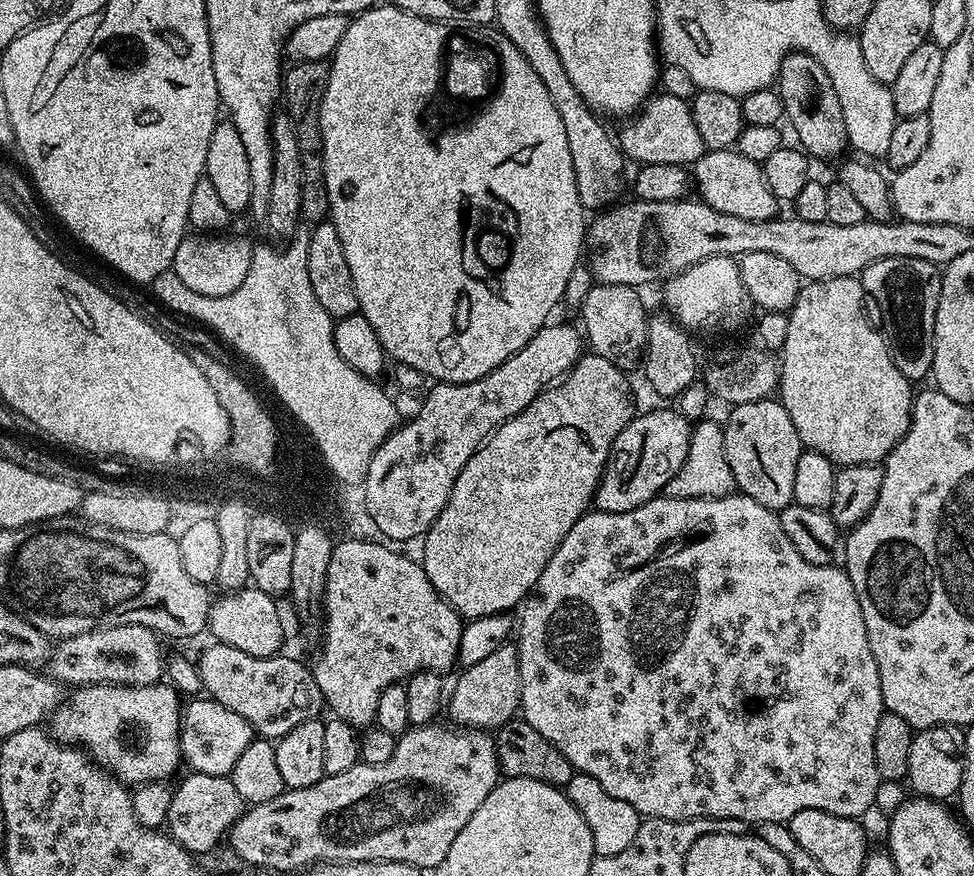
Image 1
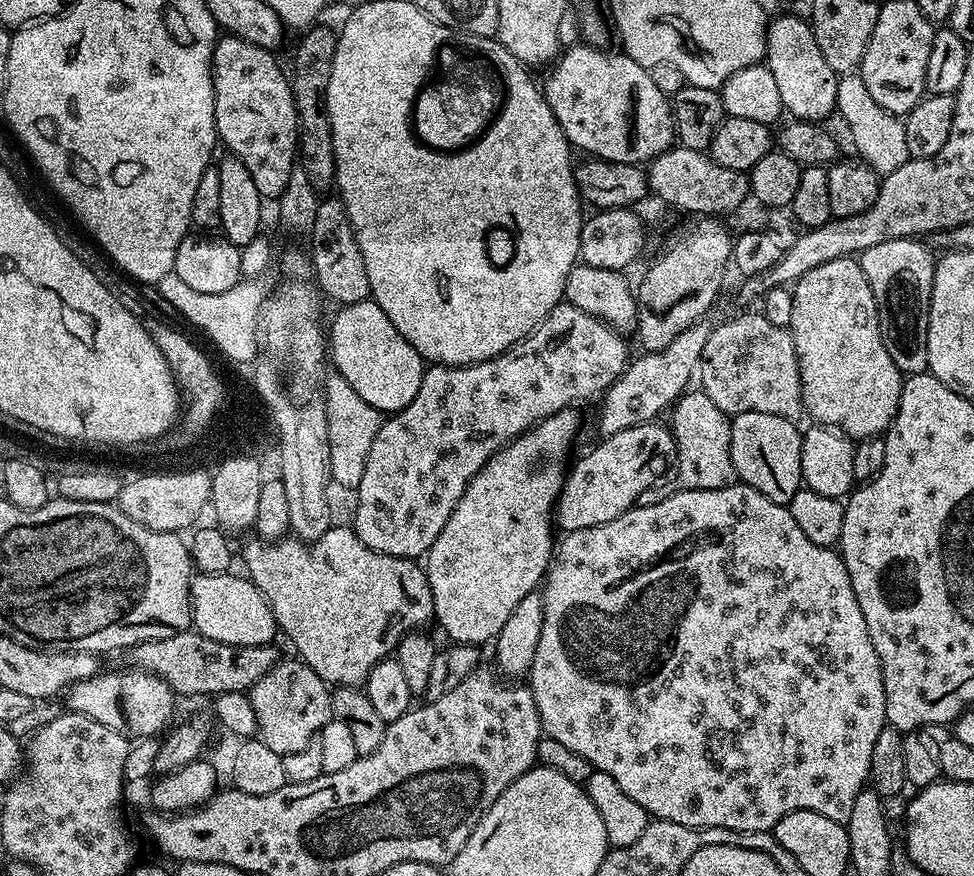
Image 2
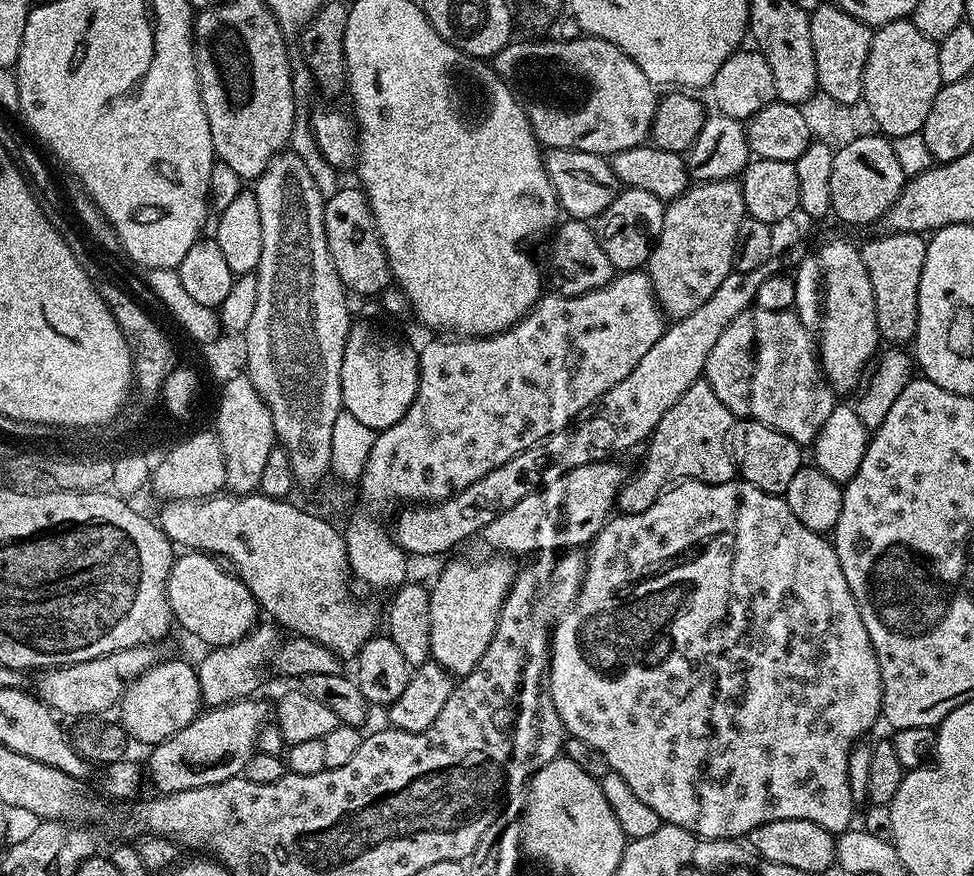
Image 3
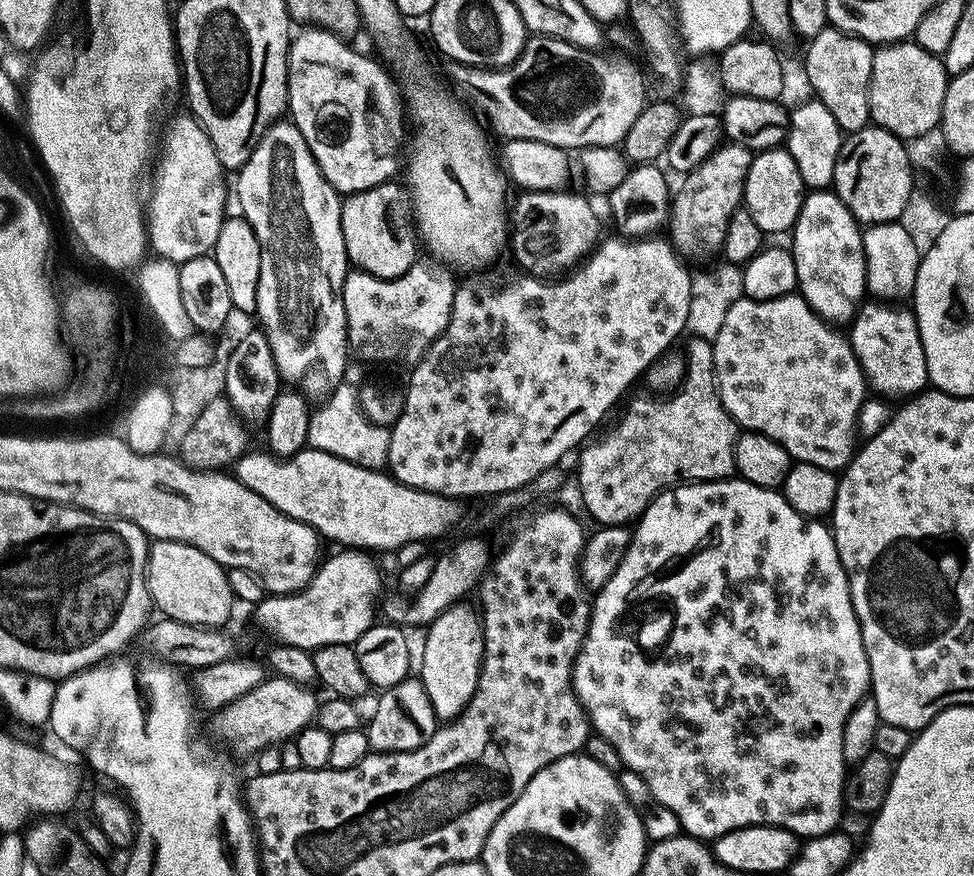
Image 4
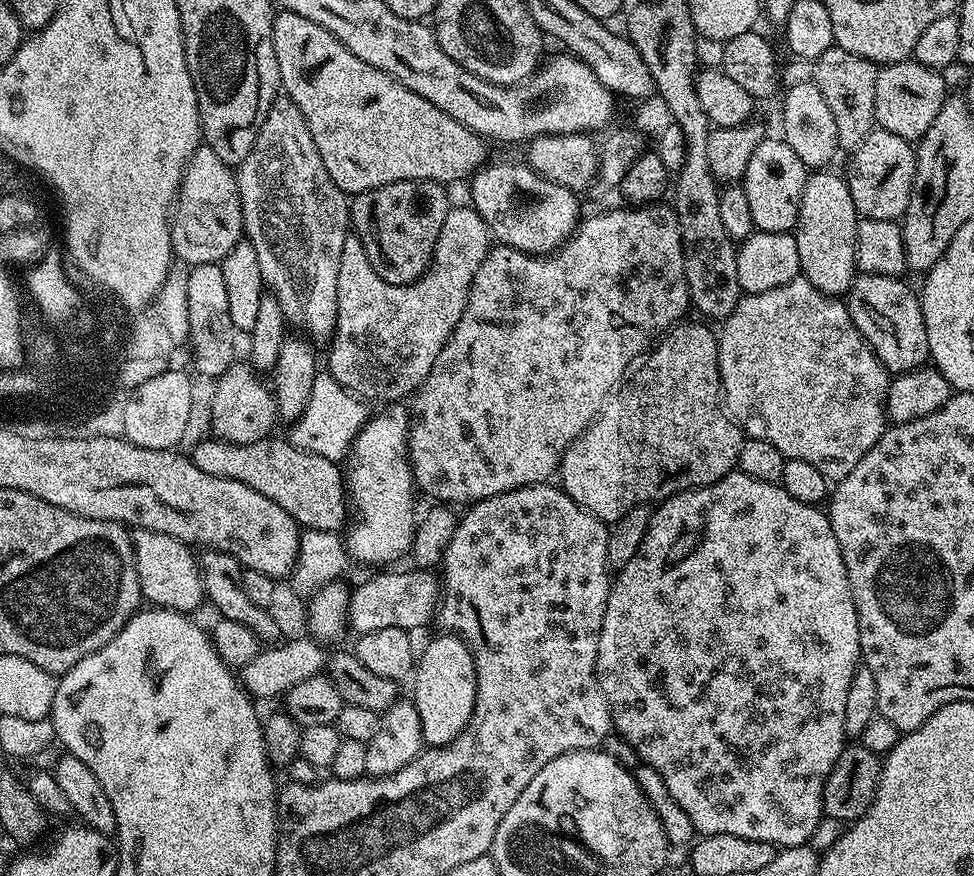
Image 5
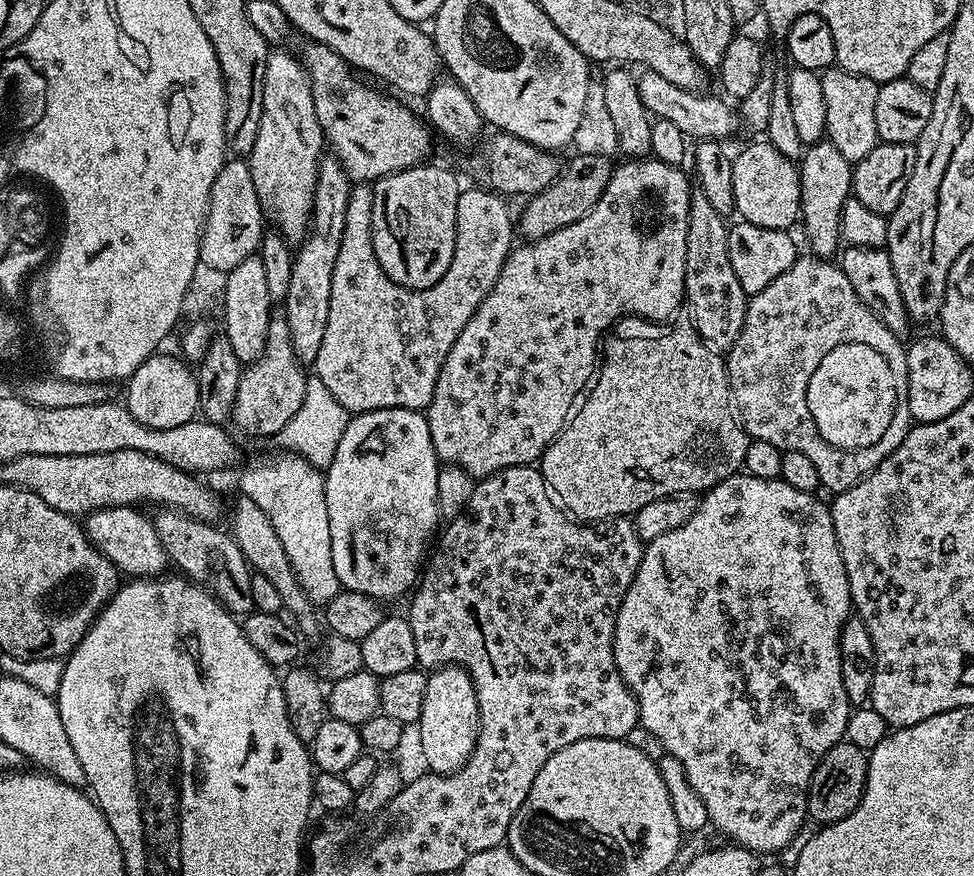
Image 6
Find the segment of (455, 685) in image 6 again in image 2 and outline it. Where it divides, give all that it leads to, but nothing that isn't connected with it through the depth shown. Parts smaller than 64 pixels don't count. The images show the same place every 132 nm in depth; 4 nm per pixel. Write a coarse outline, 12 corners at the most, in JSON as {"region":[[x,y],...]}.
{"region":[[580,416],[474,474],[428,548],[434,620],[495,641],[554,559]]}

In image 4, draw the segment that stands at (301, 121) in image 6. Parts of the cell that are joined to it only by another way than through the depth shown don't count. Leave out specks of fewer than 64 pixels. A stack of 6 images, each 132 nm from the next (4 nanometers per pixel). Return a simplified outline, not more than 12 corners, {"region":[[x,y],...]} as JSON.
{"region":[[273,124],[234,196],[281,381],[341,387],[350,271],[306,138]]}

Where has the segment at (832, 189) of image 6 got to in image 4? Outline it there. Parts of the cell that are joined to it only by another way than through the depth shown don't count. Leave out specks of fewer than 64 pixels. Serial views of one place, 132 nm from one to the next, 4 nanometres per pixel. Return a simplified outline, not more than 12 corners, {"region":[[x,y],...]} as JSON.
{"region":[[835,191],[804,197],[799,295],[847,325],[868,287],[864,233]]}

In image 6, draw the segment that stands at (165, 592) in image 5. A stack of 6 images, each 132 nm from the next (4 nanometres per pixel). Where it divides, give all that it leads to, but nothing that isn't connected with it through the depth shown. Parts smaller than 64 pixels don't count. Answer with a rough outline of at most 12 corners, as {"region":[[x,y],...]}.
{"region":[[136,506],[89,512],[88,540],[125,577],[170,561]]}

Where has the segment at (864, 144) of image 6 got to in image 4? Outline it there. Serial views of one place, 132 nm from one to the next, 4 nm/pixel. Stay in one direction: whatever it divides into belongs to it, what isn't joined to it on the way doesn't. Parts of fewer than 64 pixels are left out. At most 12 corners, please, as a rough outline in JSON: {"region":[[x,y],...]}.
{"region":[[826,27],[804,72],[841,133],[870,124],[873,45]]}

